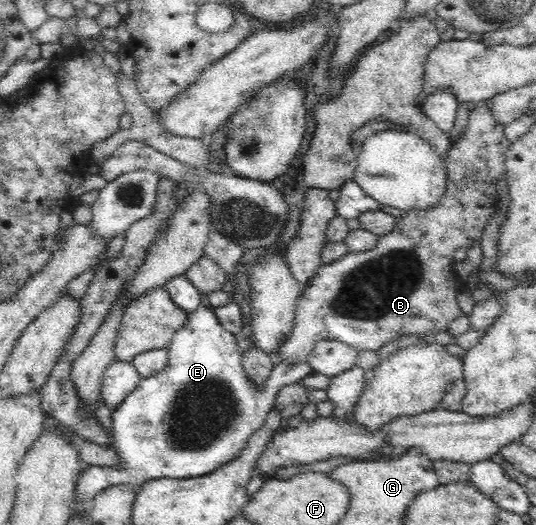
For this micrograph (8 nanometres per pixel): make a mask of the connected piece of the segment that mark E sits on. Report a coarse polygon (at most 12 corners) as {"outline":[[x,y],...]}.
{"outline":[[214,308],[188,315],[160,372],[113,410],[112,485],[213,473],[262,428],[280,388],[246,375]]}

